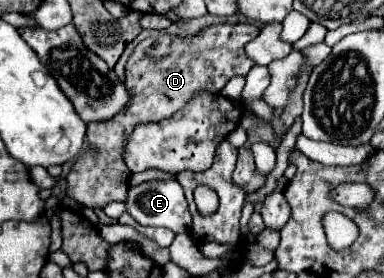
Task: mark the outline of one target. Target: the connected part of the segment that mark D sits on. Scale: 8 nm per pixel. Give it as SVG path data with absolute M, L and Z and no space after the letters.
M250 23L238 25L210 25L196 35L160 35L158 39L144 39L132 51L126 63L128 105L108 121L88 123L88 141L98 149L98 155L86 151L66 177L66 195L90 209L104 209L112 201L126 199L130 169L122 161L122 147L136 123L160 121L182 109L194 95L202 91L218 93L230 77L246 75L254 61L244 53L244 45L252 41L260 29Z

